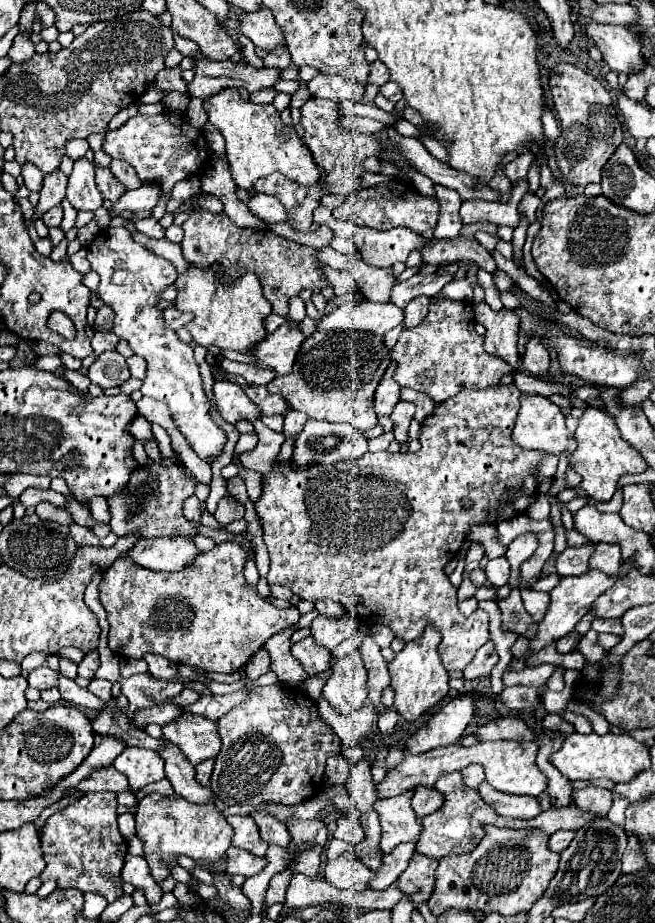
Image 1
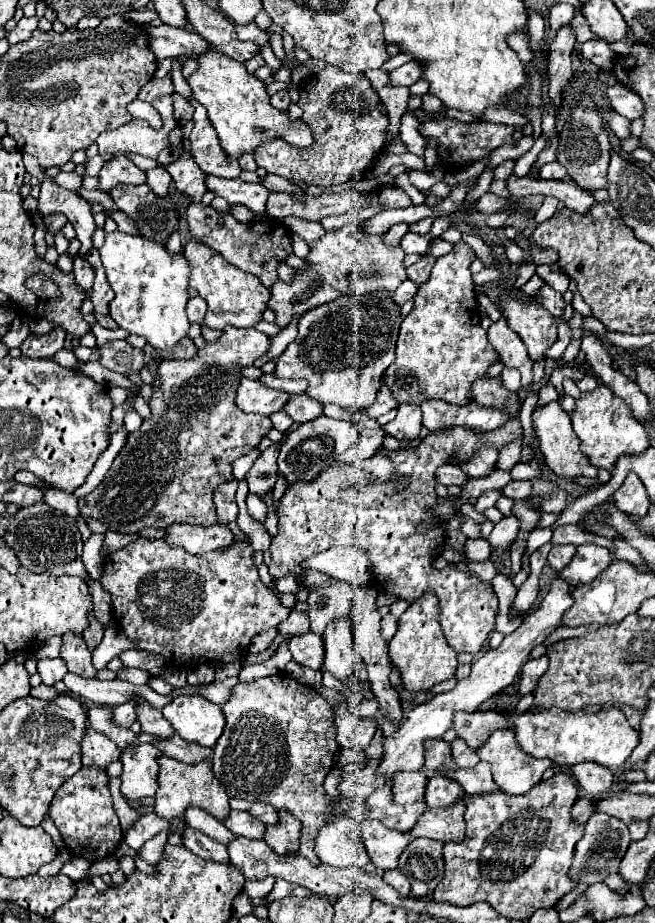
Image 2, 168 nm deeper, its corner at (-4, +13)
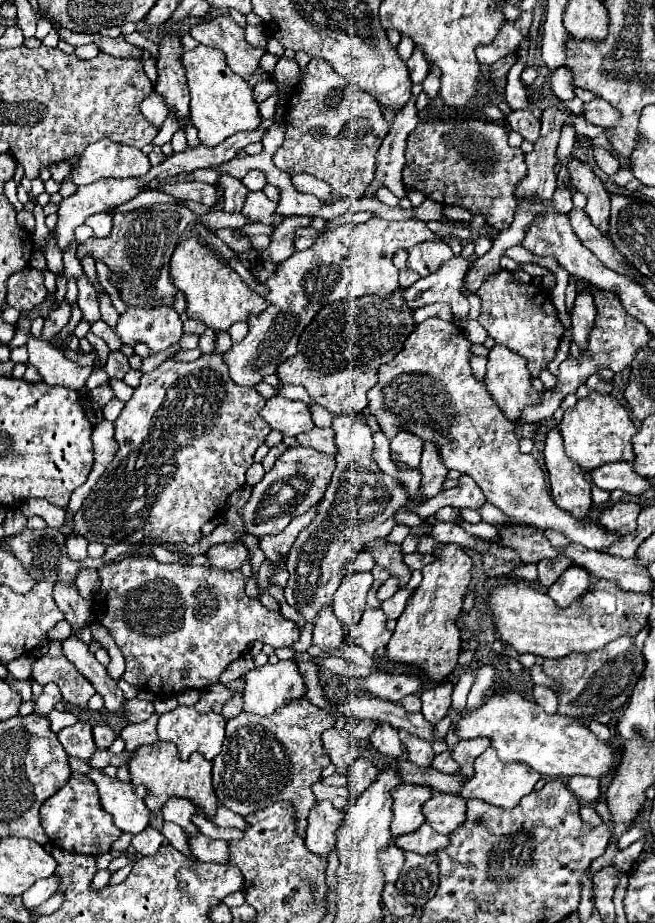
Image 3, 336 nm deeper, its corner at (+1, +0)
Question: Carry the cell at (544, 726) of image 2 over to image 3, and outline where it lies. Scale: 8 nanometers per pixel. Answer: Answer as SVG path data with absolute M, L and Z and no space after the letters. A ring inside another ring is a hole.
M509 688L485 696L483 704L475 710L459 712L455 732L461 740L485 736L491 740L491 746L503 762L523 762L549 778L571 778L577 774L599 778L613 772L617 766L617 756L611 746L595 738L595 734L577 718L567 718L563 714L549 716L539 704L529 702L521 692Z

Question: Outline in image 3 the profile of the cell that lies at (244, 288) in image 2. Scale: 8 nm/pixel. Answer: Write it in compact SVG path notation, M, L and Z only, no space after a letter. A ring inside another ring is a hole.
M187 238L177 244L171 258L171 280L185 294L187 316L205 322L213 330L229 330L231 324L245 322L249 314L257 314L267 306L265 298L255 294L227 260L219 258L199 238Z

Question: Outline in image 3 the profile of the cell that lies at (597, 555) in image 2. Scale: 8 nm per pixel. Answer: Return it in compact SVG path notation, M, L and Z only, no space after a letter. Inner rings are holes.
M571 566L549 588L547 594L555 600L555 604L559 608L567 608L567 606L571 606L571 602L575 598L579 598L581 594L585 594L587 588L589 588L589 572L585 568L581 568L581 566Z

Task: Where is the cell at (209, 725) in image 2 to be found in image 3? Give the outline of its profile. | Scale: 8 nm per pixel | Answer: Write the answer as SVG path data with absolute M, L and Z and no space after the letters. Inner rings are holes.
M201 698L193 706L177 706L175 710L161 714L157 722L157 734L159 740L173 742L183 760L189 758L193 752L201 752L207 760L213 760L221 752L221 744L225 738L225 718L211 710L209 698Z

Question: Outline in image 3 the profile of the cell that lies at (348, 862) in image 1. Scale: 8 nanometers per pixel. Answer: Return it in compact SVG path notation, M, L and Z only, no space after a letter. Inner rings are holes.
M317 802L307 816L307 834L305 844L311 852L327 858L337 844L337 830L343 822L343 812L337 810L331 802Z

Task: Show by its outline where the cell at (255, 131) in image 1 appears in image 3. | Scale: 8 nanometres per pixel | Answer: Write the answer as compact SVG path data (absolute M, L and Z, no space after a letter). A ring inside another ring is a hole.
M199 44L193 50L181 54L187 86L191 94L191 122L199 132L199 140L205 146L217 146L231 134L243 130L255 130L261 122L259 108L253 100L253 90L245 86L243 78L237 78L225 62L225 54L215 48Z

